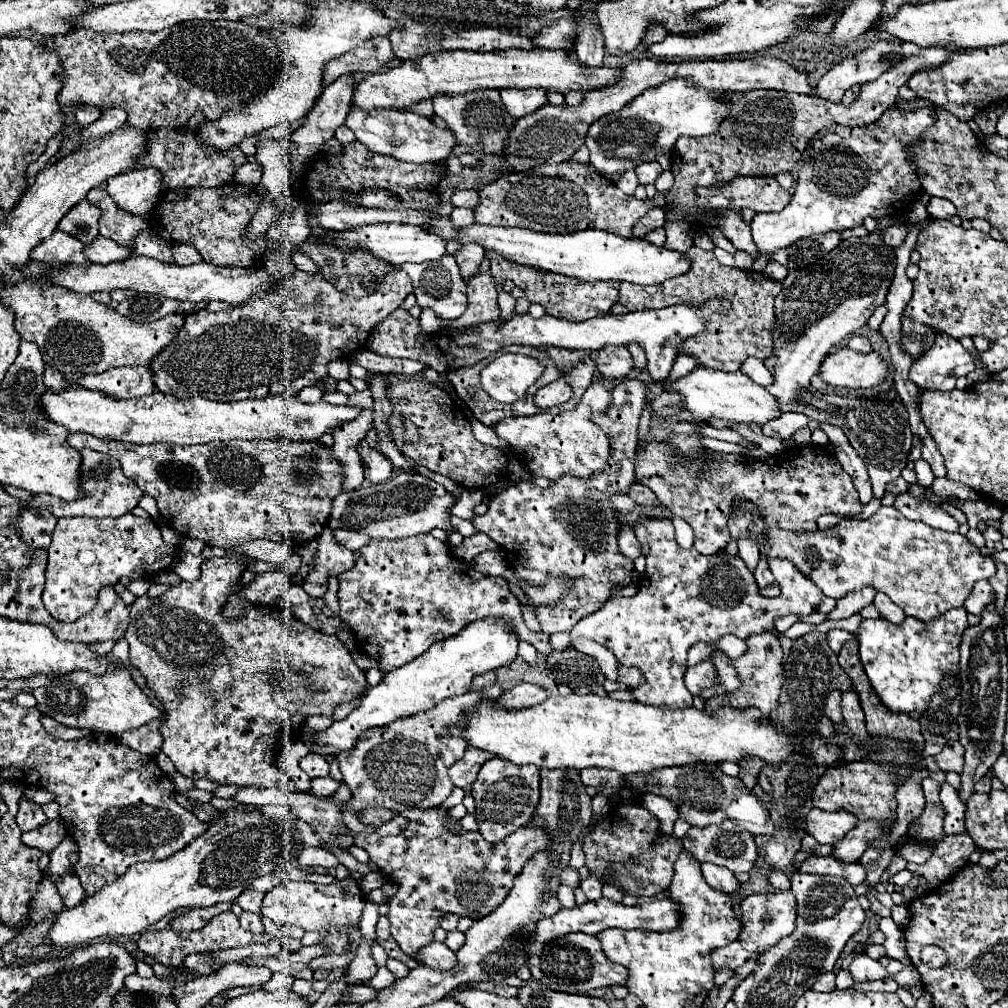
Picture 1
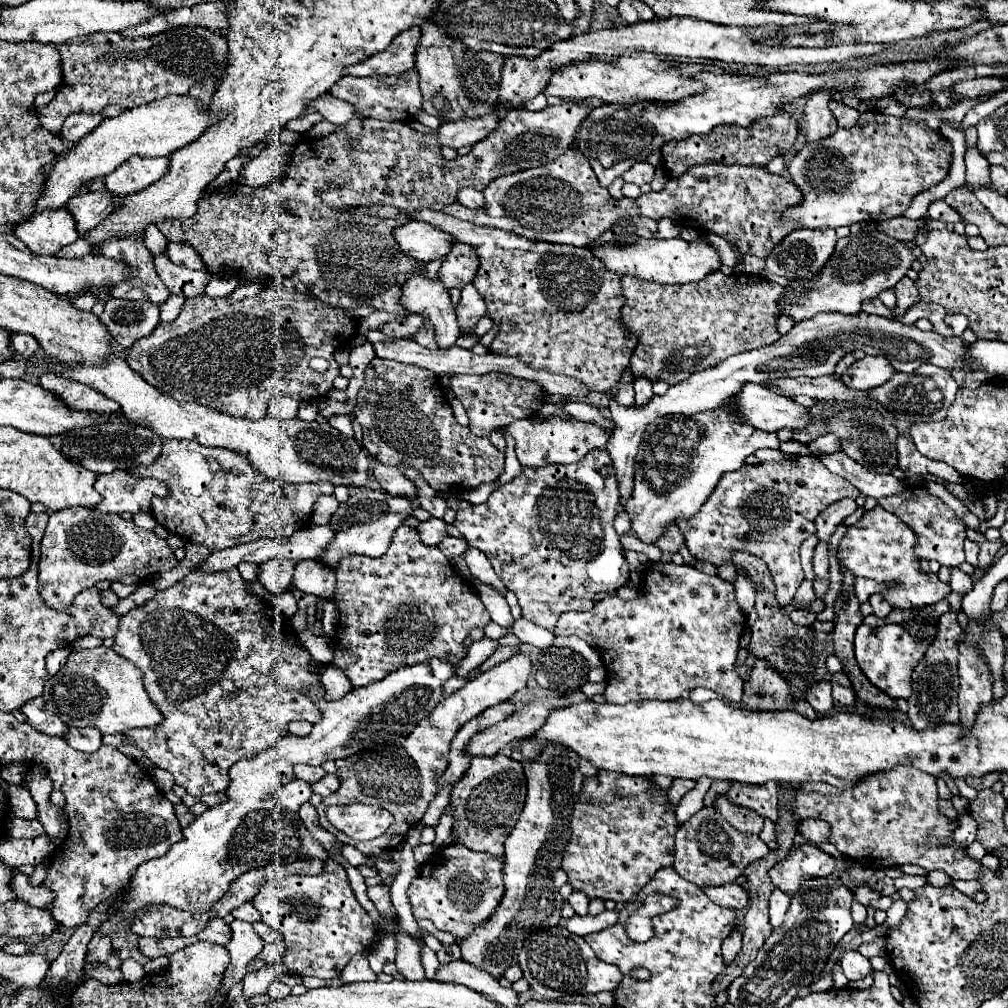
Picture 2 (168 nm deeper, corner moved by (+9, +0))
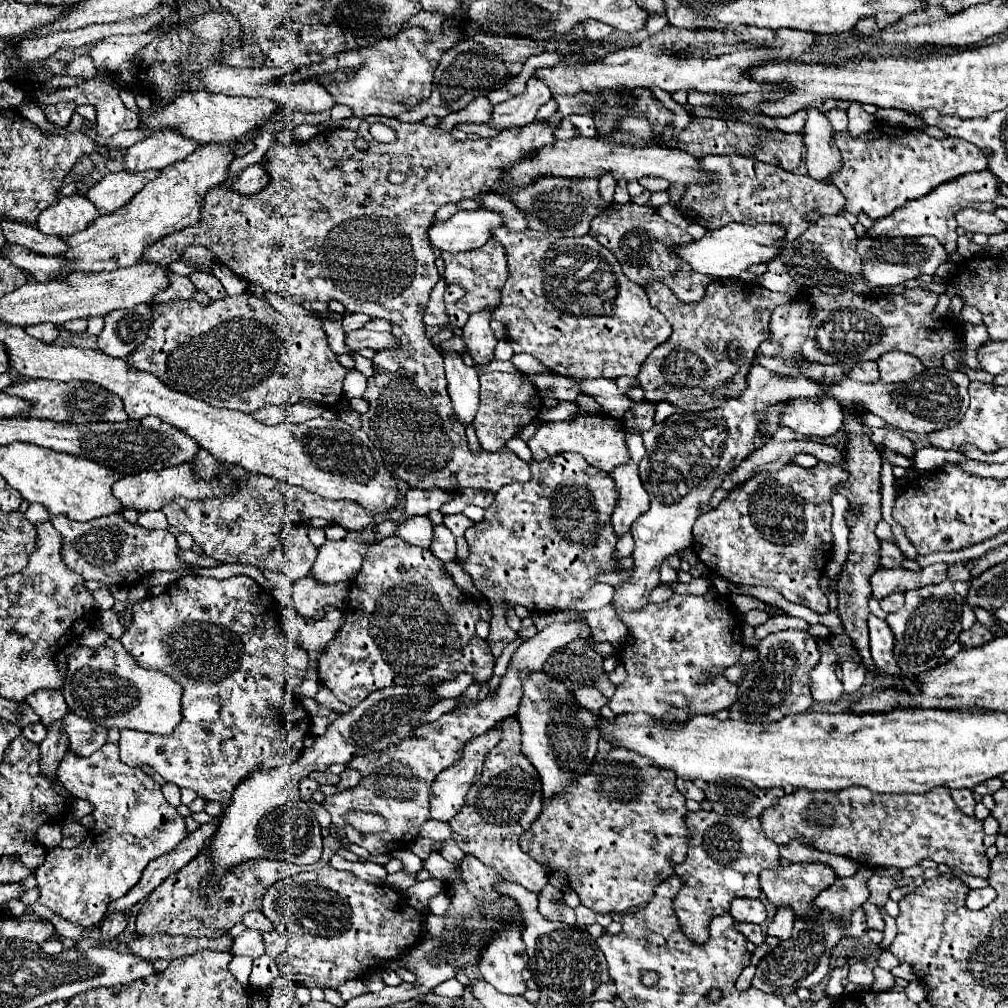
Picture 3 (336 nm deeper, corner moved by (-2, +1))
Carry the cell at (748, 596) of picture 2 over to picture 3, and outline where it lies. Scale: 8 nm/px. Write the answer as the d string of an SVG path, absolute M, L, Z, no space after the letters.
M750 610L750 612L744 614L744 618L746 618L746 622L748 622L750 626L760 626L760 624L766 622L770 616L768 616L764 610Z

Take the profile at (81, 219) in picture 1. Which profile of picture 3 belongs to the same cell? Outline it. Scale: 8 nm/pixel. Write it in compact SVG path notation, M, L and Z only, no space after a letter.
M150 170L144 174L128 174L128 172L116 172L104 176L96 186L92 186L86 194L86 198L98 208L100 214L112 214L118 208L126 206L152 178L160 174L158 170Z

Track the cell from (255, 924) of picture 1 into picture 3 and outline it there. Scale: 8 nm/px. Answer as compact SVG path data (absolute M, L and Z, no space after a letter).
M246 928L240 936L234 938L232 952L234 954L242 954L242 956L250 956L250 958L262 956L264 954L264 938L262 938L262 932Z

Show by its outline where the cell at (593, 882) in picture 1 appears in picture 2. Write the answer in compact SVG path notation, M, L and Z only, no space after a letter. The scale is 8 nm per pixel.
M575 891L575 893L571 893L569 895L569 905L573 907L573 911L577 913L577 915L585 915L587 913L587 907L589 907L589 899L583 895L583 893L579 893L579 891Z

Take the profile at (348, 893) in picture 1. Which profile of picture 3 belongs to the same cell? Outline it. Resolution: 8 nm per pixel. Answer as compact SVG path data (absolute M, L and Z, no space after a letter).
M330 864L318 868L314 874L302 872L298 876L272 884L264 894L262 906L264 906L262 908L264 916L274 924L274 928L280 934L288 936L290 940L286 952L280 956L278 962L280 972L286 974L292 982L298 982L306 988L314 988L314 986L336 988L346 980L360 978L364 970L382 968L390 958L396 958L400 954L400 948L408 950L416 946L416 942L422 938L424 916L408 906L402 892L396 892L390 886L364 882L356 874L346 870L336 870Z

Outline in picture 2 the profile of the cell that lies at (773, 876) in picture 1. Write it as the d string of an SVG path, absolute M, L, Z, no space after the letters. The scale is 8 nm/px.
M775 889L771 899L769 899L769 917L771 917L771 925L773 927L779 927L783 923L783 917L785 917L785 911L789 909L789 895Z

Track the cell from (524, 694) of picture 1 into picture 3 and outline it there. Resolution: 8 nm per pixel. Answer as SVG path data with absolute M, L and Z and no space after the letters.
M496 722L494 728L490 728L488 732L484 732L482 736L472 738L472 740L464 746L462 758L460 758L456 764L452 764L448 770L442 770L442 772L436 776L436 782L432 784L432 800L430 800L430 806L432 806L430 816L432 816L432 818L448 822L448 820L452 820L452 816L460 810L460 806L464 804L464 794L468 794L470 786L472 786L472 784L480 778L480 774L482 774L482 764L484 764L486 754L500 742L500 738L502 738L500 732L502 732L502 730L500 730L500 722Z

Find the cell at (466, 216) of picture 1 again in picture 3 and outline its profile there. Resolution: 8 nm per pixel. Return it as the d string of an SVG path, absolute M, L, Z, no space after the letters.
M441 278L430 294L430 299L428 306L426 307L426 312L424 312L423 320L427 326L447 326L455 336L461 337L462 329L454 327L450 323L446 313L446 306L443 298L445 287L446 283L444 279Z

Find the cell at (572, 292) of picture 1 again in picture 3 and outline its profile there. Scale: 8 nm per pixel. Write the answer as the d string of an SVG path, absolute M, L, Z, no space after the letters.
M506 226L494 228L492 238L504 246L508 260L508 278L500 288L500 304L492 318L504 324L516 354L532 354L558 374L616 380L620 376L636 376L646 356L668 340L672 328L666 318L650 306L644 288L626 278L616 256L594 238L552 238L532 230L514 232Z

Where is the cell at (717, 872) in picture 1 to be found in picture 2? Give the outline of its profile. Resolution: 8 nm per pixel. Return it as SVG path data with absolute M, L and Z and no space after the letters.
M737 883L723 885L723 887L705 887L703 891L713 903L717 903L721 907L727 907L727 909L733 909L733 911L745 909L749 905L747 891Z

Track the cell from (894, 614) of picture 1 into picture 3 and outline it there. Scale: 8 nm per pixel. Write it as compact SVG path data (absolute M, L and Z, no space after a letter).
M890 594L890 596L886 596L886 598L880 600L880 606L888 614L896 612L896 610L900 610L904 606L904 594Z

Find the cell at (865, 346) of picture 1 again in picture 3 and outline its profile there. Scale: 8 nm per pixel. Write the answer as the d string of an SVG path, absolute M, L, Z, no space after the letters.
M858 360L848 372L848 378L858 382L878 382L878 366L874 360Z

